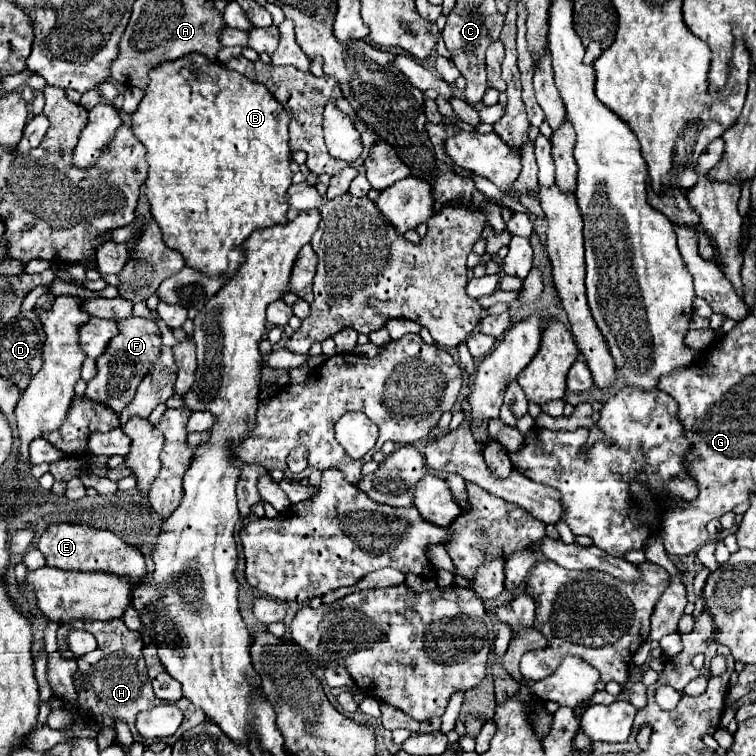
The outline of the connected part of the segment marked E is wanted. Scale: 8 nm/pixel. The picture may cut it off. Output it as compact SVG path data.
M55 522L49 524L49 528L41 534L37 548L43 552L49 566L61 570L107 570L107 572L127 576L131 578L131 582L141 582L141 578L147 574L143 552L137 546L123 542L111 530L101 530L83 524Z

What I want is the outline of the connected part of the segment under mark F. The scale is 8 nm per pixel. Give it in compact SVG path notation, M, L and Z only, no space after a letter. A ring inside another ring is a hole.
M137 316L117 320L117 326L119 334L107 344L105 352L97 358L97 374L91 382L87 382L85 396L91 400L105 402L119 414L131 402L131 396L135 396L139 382L147 376L147 372L153 368L153 362L159 358L161 332L155 322Z

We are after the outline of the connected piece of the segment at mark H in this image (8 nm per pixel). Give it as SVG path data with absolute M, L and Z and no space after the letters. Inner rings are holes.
M71 620L71 622L59 624L59 640L65 640L67 632L75 630L75 628L89 630L91 634L95 634L97 644L99 644L95 652L89 652L85 656L73 656L71 650L67 650L67 648L61 652L65 658L75 658L77 664L79 664L79 674L81 674L81 680L83 680L83 686L77 688L77 706L79 706L79 710L87 718L105 718L105 716L109 716L115 722L117 720L127 722L127 726L131 728L133 740L145 744L146 740L141 738L139 732L135 730L135 716L139 712L149 710L153 706L159 706L163 702L155 696L149 678L143 676L137 668L139 662L133 654L133 648L143 648L145 646L141 632L129 630L123 620L107 620L107 622ZM81 692L83 692L83 702L81 702Z

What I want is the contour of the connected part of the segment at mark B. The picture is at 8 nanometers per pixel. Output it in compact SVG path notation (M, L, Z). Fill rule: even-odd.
M193 52L187 54L179 60L169 60L163 62L155 68L151 68L149 72L151 82L147 84L147 88L143 90L143 100L139 102L137 110L131 114L131 128L133 134L143 142L143 146L147 148L147 164L149 164L149 178L145 182L145 196L151 204L151 214L153 220L159 224L161 232L163 232L163 240L171 250L177 250L179 254L183 254L185 264L191 268L199 268L201 272L207 272L209 276L217 276L217 274L225 274L227 278L231 278L231 274L235 274L235 270L239 268L239 264L243 262L243 242L249 238L249 234L253 230L259 228L267 228L267 226L275 226L275 224L285 224L287 218L287 188L291 186L291 168L289 168L289 124L291 124L291 116L287 114L287 110L271 96L271 92L259 84L259 82L251 82L247 76L235 72L235 70L227 70L221 62L211 62L207 56Z

